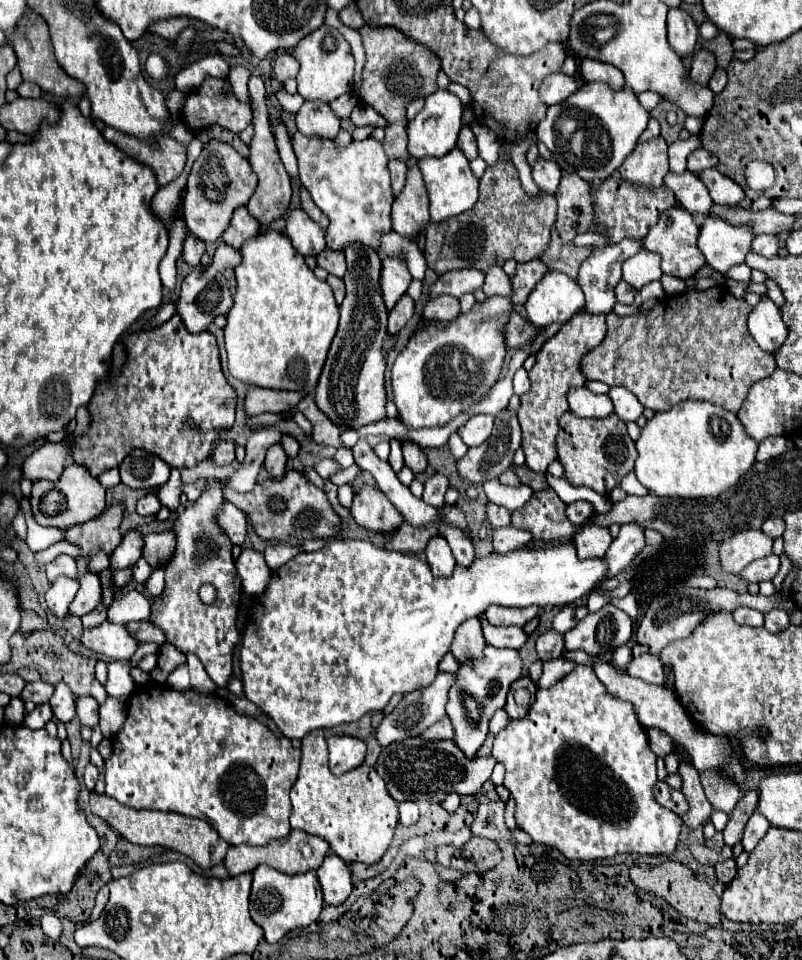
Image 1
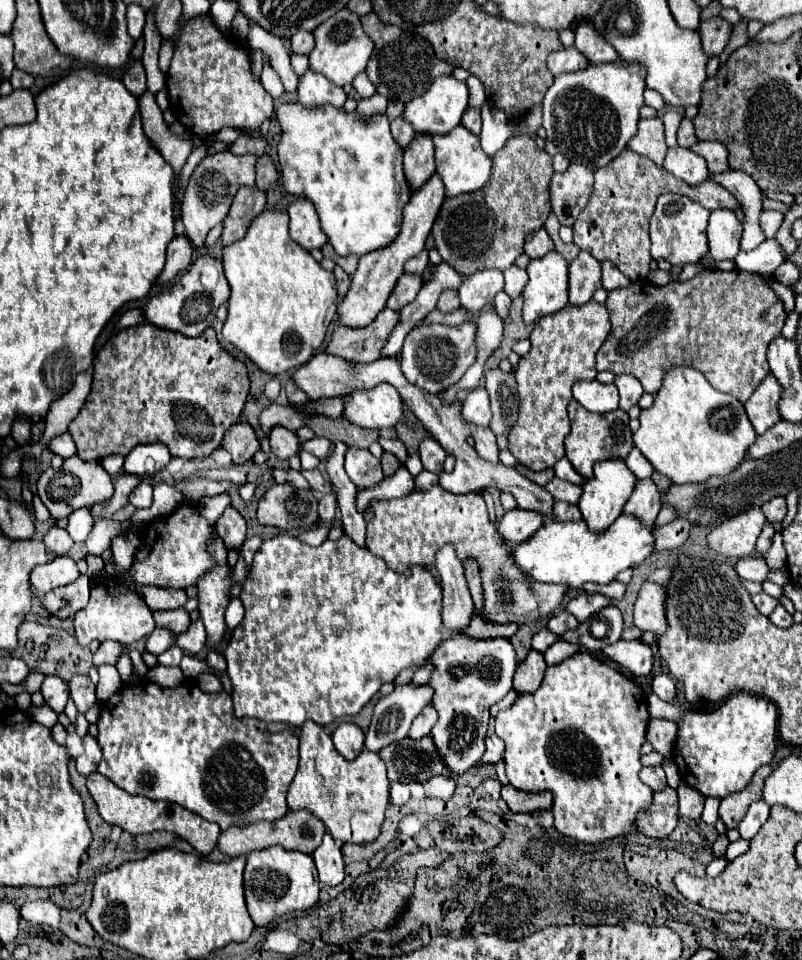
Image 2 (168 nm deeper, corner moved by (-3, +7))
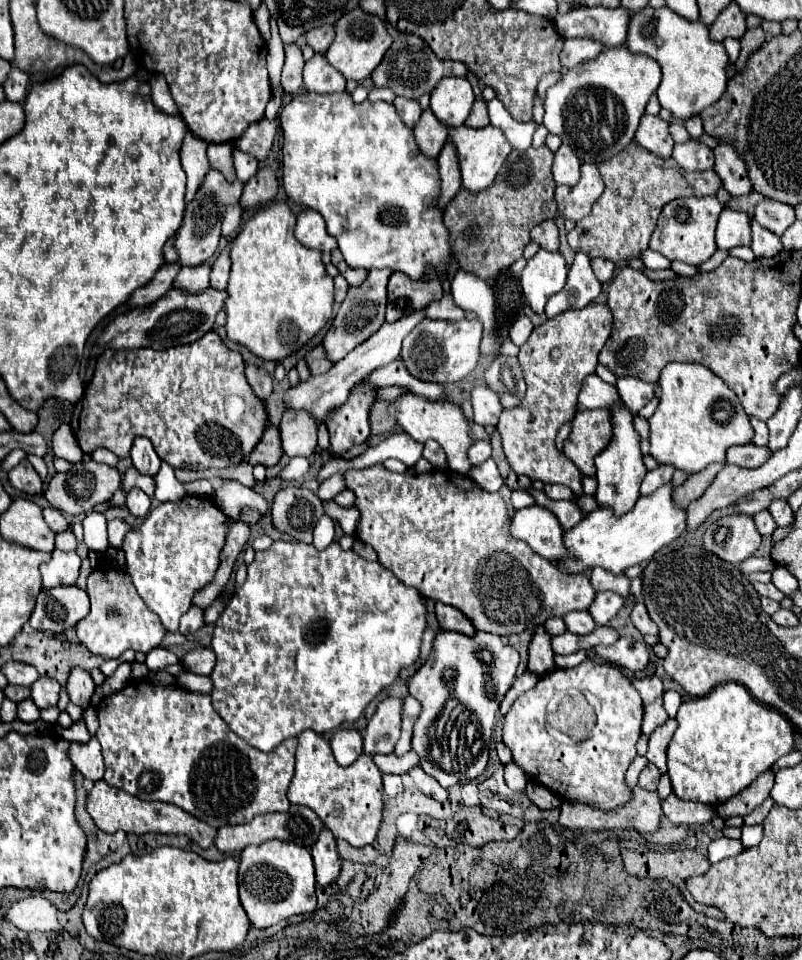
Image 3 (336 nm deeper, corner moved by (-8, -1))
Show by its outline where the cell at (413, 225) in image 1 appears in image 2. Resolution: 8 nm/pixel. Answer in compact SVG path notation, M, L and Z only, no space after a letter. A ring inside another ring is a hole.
M415 135L409 151L405 151L403 159L405 179L411 187L411 193L421 189L421 185L431 179L435 173L435 157L433 157L433 141L429 135Z

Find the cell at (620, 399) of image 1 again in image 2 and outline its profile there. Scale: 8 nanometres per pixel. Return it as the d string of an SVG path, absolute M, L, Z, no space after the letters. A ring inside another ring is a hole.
M615 375L615 385L619 389L619 407L623 411L629 411L633 405L637 405L637 401L643 395L643 387L641 387L637 377L633 377L633 375Z

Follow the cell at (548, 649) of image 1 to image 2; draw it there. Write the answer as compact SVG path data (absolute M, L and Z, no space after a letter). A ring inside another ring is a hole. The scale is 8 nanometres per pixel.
M559 611L559 613L555 613L549 621L547 621L547 629L551 631L551 633L555 633L557 637L561 637L565 631L569 631L569 629L575 629L579 625L579 621L571 615L571 613L567 613L567 611Z

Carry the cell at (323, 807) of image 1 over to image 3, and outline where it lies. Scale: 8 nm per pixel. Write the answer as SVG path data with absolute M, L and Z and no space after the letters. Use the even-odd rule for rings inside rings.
M306 729L298 735L296 767L288 793L290 803L298 803L316 811L324 827L332 831L336 839L344 839L354 847L372 845L382 819L382 773L374 765L372 757L360 755L350 767L340 767L332 755L330 743Z

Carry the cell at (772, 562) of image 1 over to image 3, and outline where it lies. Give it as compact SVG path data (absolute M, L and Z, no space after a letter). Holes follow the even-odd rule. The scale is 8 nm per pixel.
M760 511L758 515L752 515L754 517L754 523L756 523L756 527L758 527L758 531L762 533L762 535L772 535L772 531L776 529L776 523L774 523L774 519L768 515L768 511Z

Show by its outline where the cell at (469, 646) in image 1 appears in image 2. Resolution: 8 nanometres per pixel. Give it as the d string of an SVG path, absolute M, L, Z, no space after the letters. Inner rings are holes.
M447 543L435 555L435 569L443 583L443 627L449 635L461 635L475 613L473 599L467 589L461 561L455 549Z

